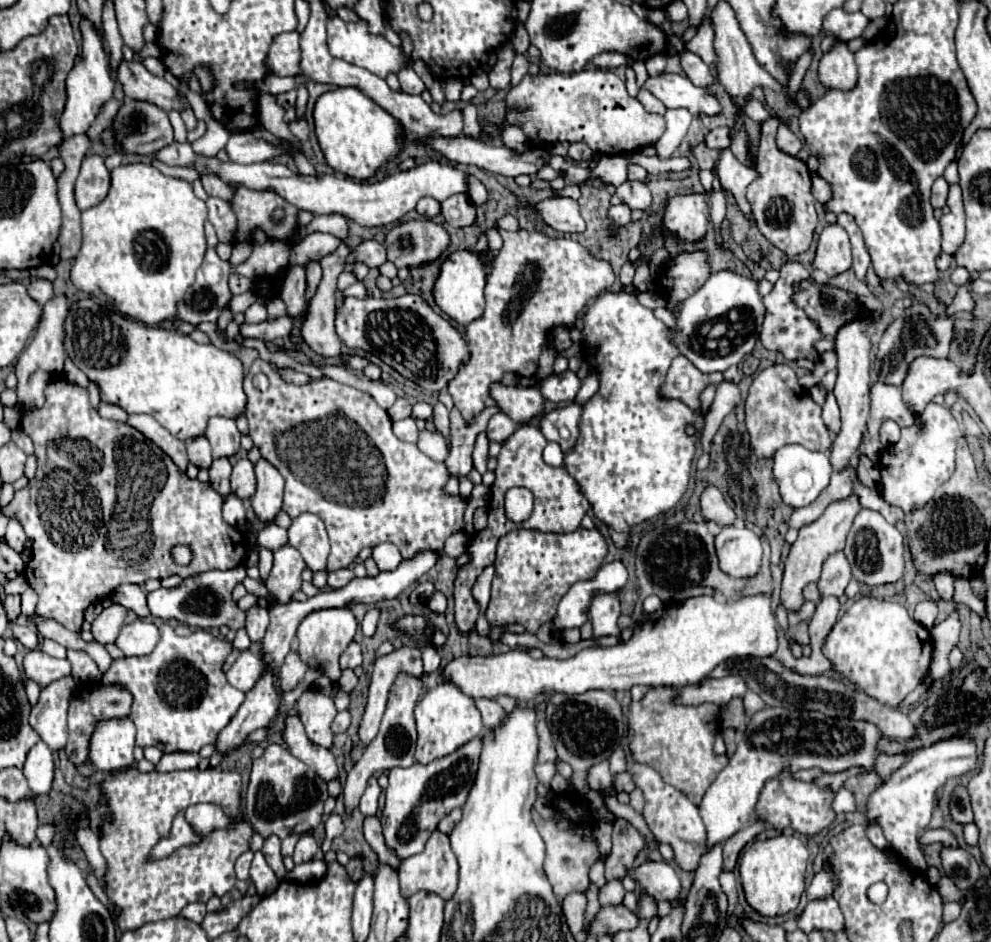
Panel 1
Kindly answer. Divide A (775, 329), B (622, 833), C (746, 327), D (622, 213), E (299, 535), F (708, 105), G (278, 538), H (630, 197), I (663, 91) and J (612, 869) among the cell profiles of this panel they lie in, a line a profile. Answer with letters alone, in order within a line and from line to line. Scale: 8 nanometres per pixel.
A
B J
C
D
E
F I
G
H

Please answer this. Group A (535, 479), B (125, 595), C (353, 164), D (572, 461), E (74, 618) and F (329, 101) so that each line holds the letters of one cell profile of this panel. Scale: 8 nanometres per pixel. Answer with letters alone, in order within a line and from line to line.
A
B
C F
D
E

